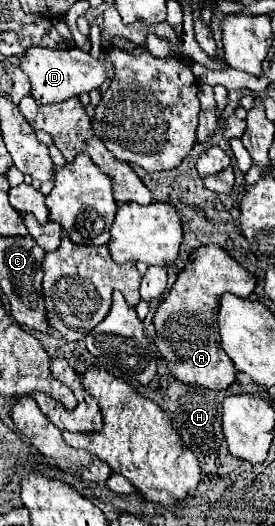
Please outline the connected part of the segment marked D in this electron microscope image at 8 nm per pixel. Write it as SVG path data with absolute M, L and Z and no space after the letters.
M31 46L29 50L25 50L25 54L19 56L19 68L31 80L31 96L41 104L63 102L65 98L91 92L93 88L99 88L105 78L113 76L113 66L109 60L107 64L101 64L99 60L93 60L91 56L87 56L87 52L51 50L51 48L39 48L39 46Z

